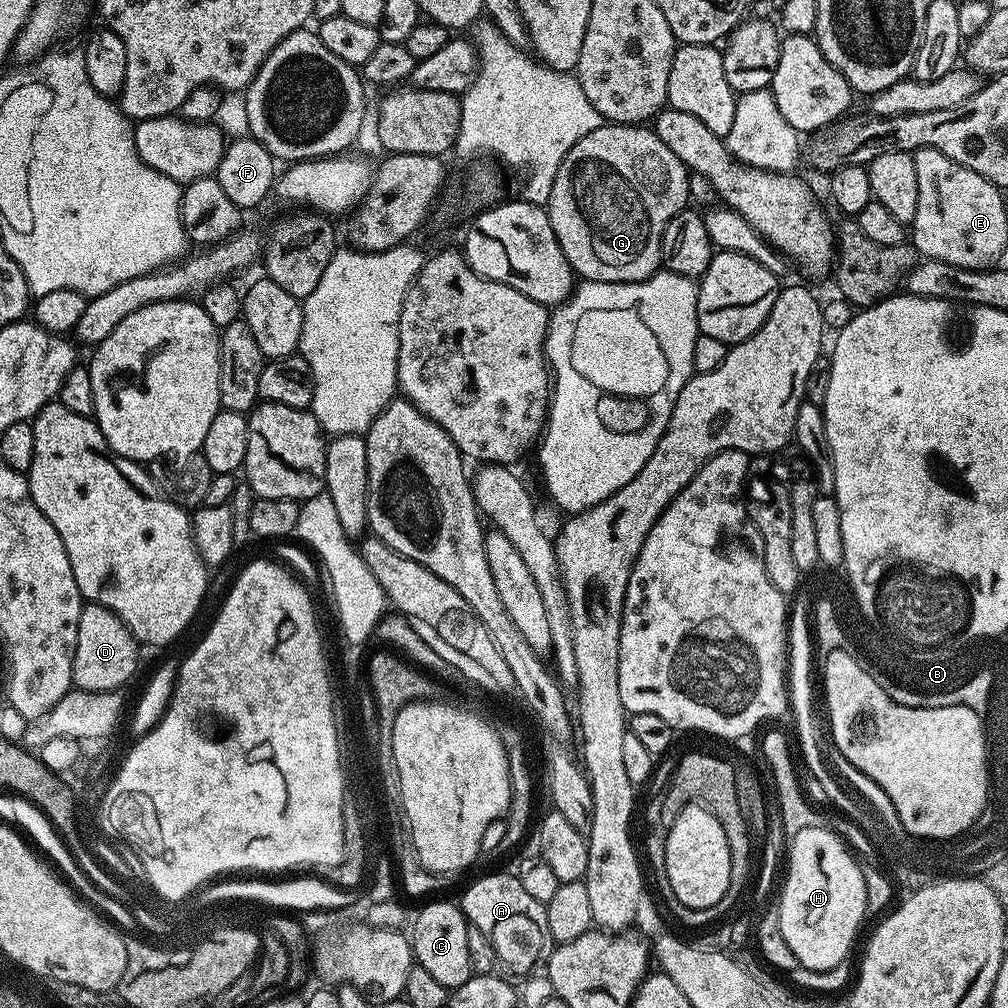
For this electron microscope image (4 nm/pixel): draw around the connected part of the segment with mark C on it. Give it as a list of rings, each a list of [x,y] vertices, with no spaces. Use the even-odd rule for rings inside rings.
[[[436,900],[428,904],[411,921],[410,943],[415,963],[430,978],[435,978],[442,986],[455,990],[470,979],[474,973],[470,966],[470,946],[468,934],[470,925],[459,903],[448,900]]]

